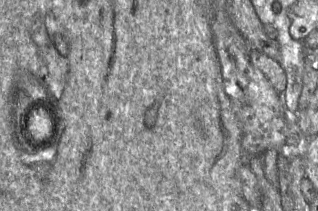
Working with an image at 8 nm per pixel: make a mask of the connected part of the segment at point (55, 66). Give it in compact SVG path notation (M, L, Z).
M39 30L33 33L33 39L45 54L45 61L48 74L45 82L49 96L52 99L59 99L67 82L68 59L58 53L53 41L48 37L46 30Z

